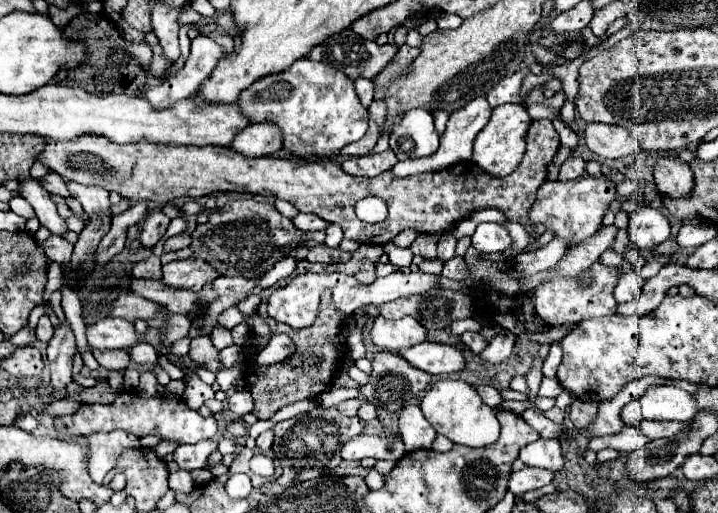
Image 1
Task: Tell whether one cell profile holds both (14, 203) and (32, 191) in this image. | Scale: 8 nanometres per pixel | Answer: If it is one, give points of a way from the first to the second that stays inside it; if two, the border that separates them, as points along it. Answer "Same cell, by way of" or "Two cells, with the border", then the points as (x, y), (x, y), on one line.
Two cells, with the border (20, 196), (22, 196), (22, 198), (25, 198), (30, 203), (30, 206), (34, 208), (34, 212), (36, 212), (36, 217)

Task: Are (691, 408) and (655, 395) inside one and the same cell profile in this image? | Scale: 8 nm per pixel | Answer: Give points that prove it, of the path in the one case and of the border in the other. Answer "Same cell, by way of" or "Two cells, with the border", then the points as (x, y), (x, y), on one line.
Same cell, by way of (673, 397)

